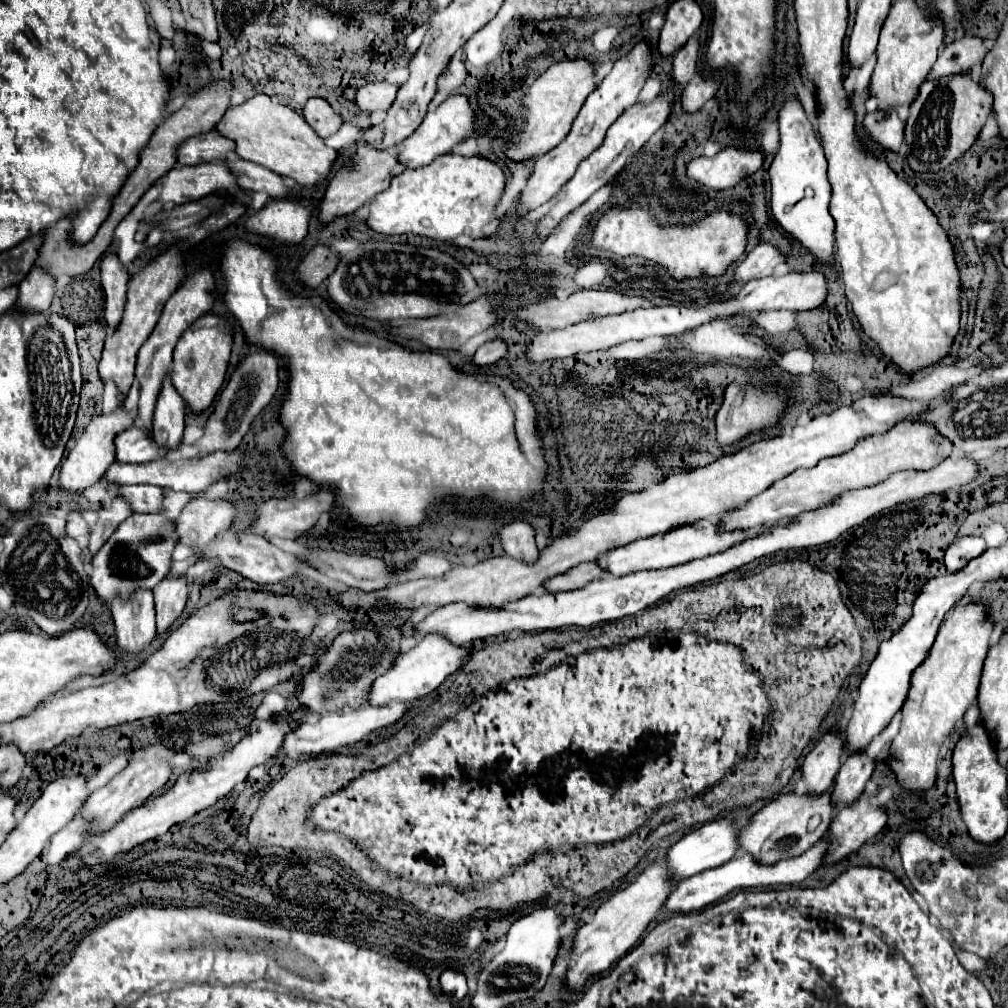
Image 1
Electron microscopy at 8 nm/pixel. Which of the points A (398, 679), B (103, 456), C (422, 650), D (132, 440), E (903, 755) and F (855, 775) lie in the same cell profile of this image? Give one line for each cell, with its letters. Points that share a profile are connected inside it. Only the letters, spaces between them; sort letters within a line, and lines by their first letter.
A C
B
D
E
F

